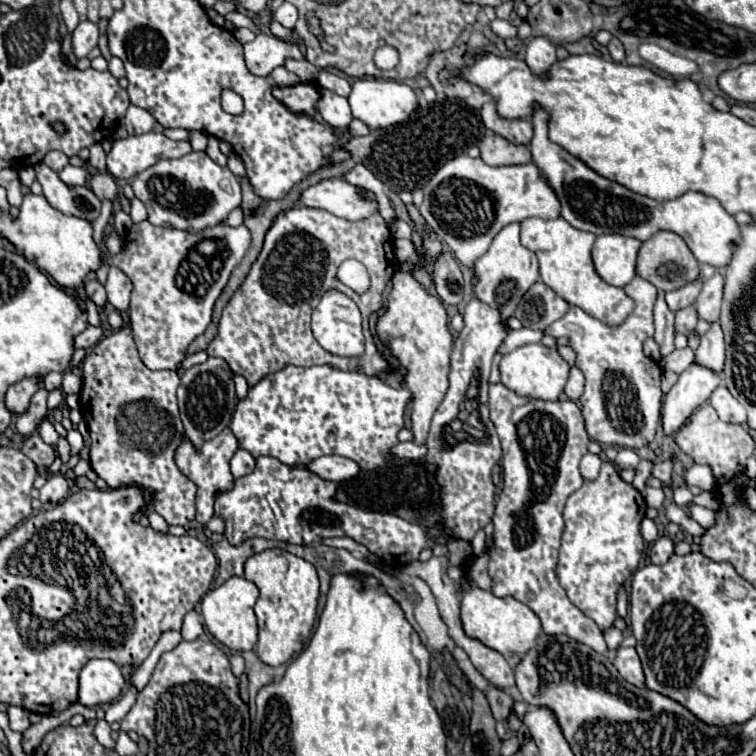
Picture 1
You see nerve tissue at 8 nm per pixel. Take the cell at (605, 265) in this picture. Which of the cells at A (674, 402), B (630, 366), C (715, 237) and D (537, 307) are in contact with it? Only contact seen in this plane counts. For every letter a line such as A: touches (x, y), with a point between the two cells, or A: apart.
A: apart
B: touches (629, 281)
C: touches (621, 234)
D: apart

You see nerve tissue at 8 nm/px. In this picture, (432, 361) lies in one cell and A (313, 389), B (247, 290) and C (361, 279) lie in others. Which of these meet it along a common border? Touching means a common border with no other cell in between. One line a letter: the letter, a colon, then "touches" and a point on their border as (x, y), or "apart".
A: touches (410, 391)
B: touches (391, 280)
C: apart

